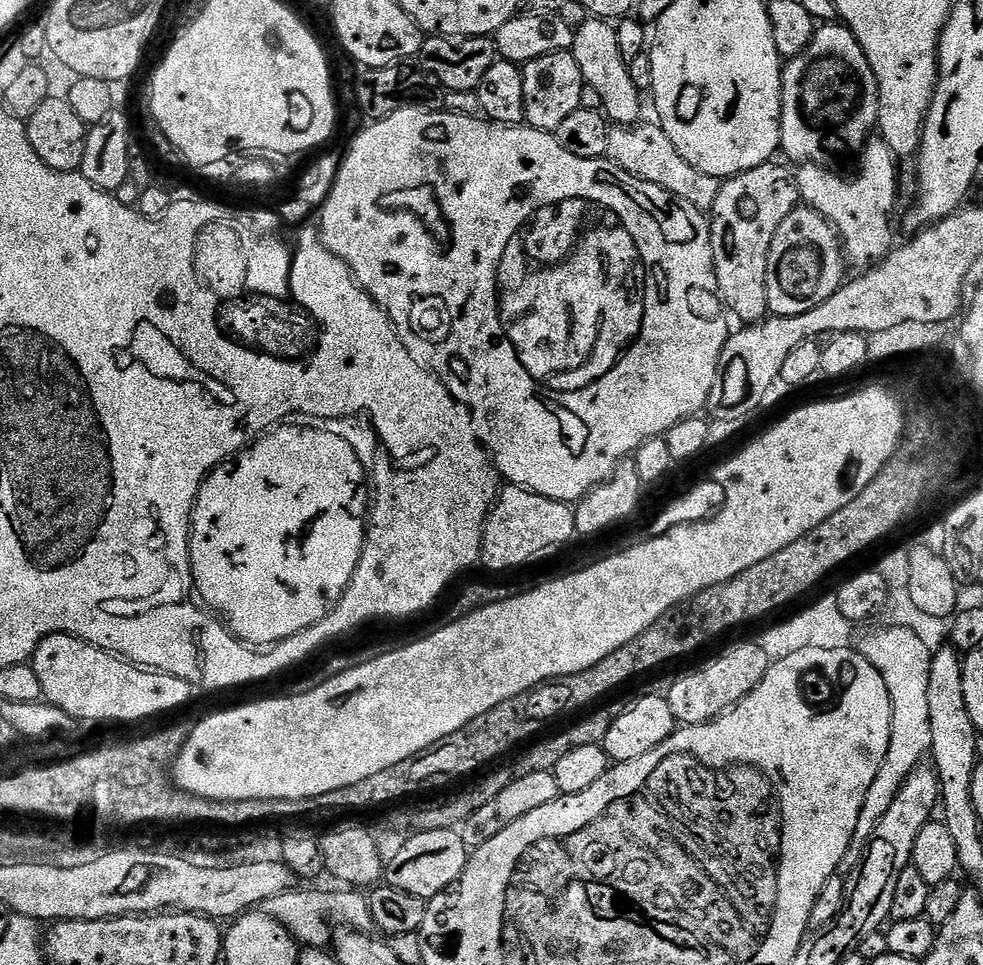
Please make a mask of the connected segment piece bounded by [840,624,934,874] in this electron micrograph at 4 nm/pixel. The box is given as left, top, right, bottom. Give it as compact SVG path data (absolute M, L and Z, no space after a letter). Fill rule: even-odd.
M896 624L893 628L876 628L865 636L854 641L856 651L862 653L882 674L882 682L886 682L886 690L890 690L892 717L890 718L890 750L886 750L886 758L874 777L874 783L866 793L866 802L862 802L862 814L858 814L858 826L854 830L854 838L850 842L850 850L846 850L846 858L842 858L840 872L853 872L864 860L864 852L872 840L874 830L886 810L890 810L894 798L898 798L898 790L910 778L915 768L921 767L920 760L932 751L930 742L930 705L926 690L930 687L930 662L934 655L933 645L928 645L912 628L903 628Z

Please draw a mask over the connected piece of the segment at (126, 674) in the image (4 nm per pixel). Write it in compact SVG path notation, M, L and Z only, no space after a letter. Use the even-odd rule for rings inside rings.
M64 632L47 636L34 650L30 663L42 685L43 699L70 714L77 722L148 720L190 703L194 695L192 684L182 678L141 668L114 652Z

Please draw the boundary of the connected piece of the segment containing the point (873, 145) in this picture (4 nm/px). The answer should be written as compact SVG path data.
M879 138L869 139L862 149L860 160L860 173L853 180L847 180L836 172L831 172L831 167L807 163L797 167L794 172L796 188L800 191L800 199L807 207L813 208L833 224L840 234L840 243L846 253L847 259L860 266L872 266L884 259L893 251L892 244L892 211L896 208L896 164L897 157L893 156L890 146Z

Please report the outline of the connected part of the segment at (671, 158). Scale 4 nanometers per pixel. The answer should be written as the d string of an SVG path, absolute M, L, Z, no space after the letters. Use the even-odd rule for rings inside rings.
M641 122L627 126L612 126L609 127L608 133L610 142L607 159L626 170L626 174L642 178L642 182L654 182L654 186L662 186L662 190L671 192L701 214L711 213L712 207L718 202L721 177L702 174L694 166L690 166L690 162L686 162L686 158L682 158L682 154L674 150L674 142L666 138L659 123Z

